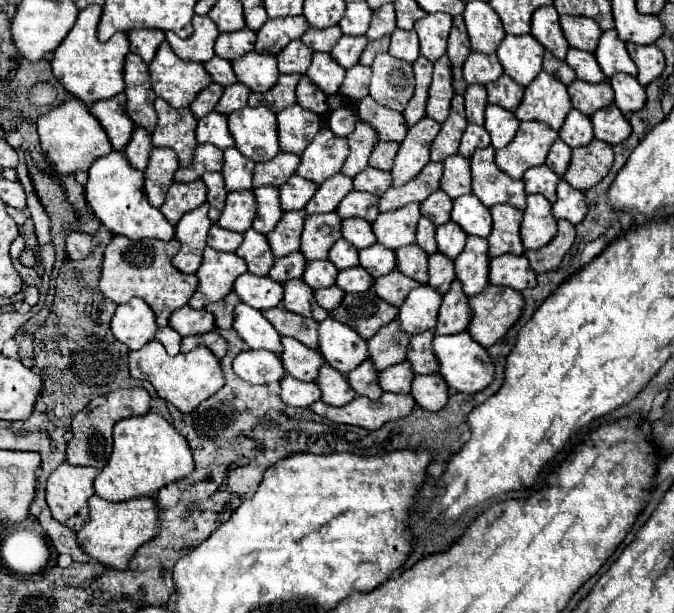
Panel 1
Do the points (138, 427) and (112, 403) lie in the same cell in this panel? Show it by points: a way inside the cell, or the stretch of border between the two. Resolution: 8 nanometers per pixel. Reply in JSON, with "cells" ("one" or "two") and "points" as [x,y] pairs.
{"cells":"two","points":[[101,469],[105,467],[113,449],[112,431],[115,424],[125,418],[144,416],[150,411]]}

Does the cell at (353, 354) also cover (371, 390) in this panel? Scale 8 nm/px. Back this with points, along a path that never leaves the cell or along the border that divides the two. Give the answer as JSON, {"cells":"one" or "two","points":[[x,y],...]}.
{"cells":"two","points":[[345,375],[368,359]]}

